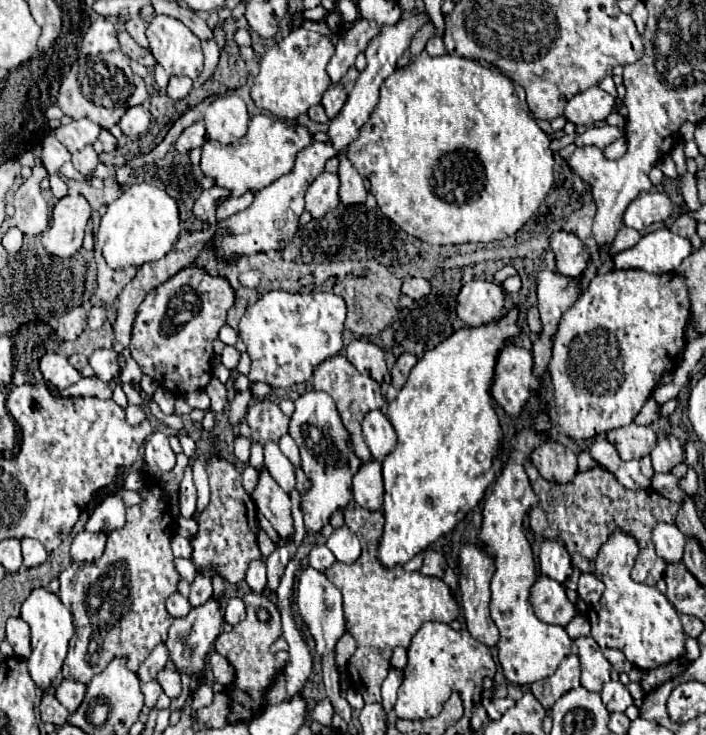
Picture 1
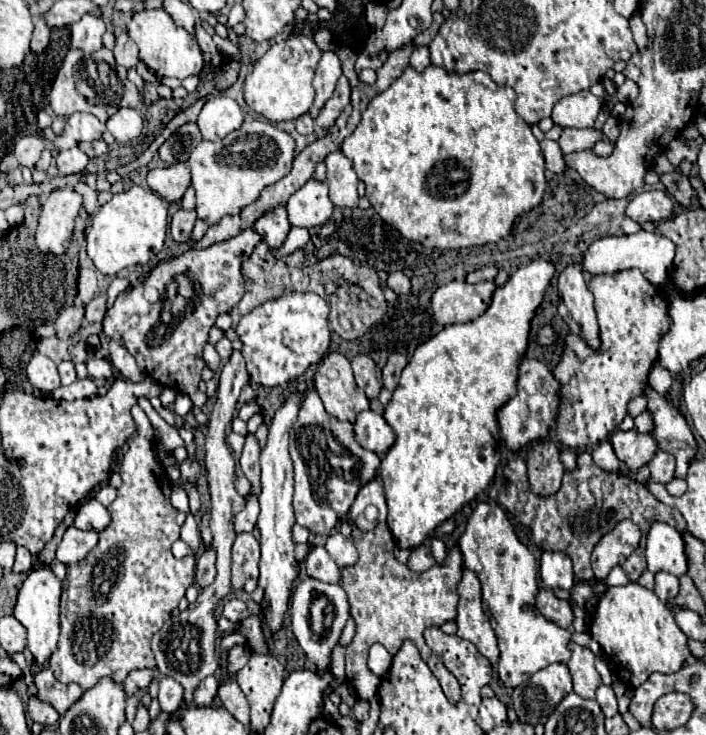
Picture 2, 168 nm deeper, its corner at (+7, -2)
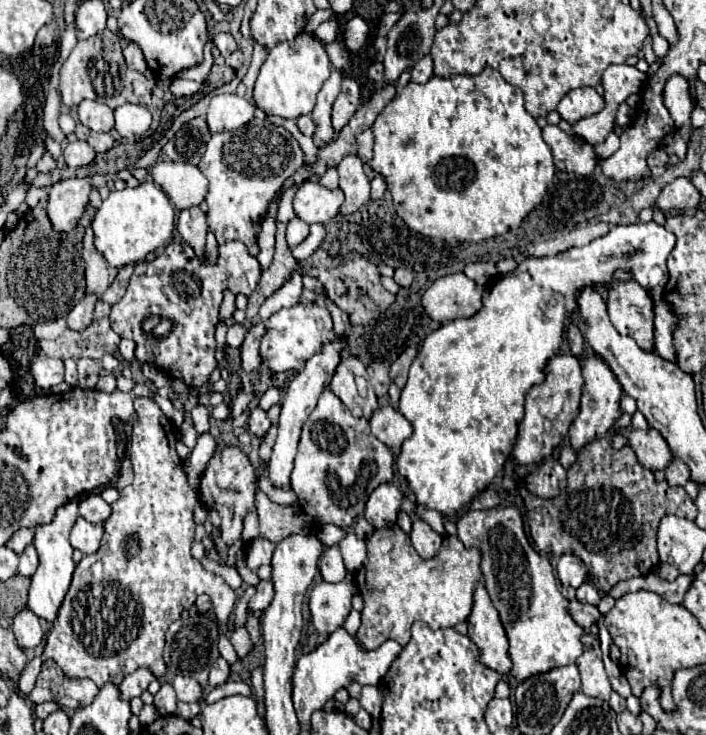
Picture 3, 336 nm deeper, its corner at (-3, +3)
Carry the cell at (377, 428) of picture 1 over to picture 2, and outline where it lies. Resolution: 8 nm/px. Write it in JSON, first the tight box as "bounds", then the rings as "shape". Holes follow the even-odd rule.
{"bounds":[354,411,396,457],"shape":[[[362,411],[354,423],[356,439],[364,449],[370,449],[378,453],[380,457],[386,455],[386,451],[394,445],[396,433],[386,423],[386,419],[374,411]]]}

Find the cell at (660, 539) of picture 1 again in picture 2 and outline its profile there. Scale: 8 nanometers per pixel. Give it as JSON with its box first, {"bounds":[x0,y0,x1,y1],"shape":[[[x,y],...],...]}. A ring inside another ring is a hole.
{"bounds":[646,523,688,577],"shape":[[[652,523],[646,537],[646,561],[650,573],[666,571],[682,577],[688,571],[682,533],[666,523]]]}

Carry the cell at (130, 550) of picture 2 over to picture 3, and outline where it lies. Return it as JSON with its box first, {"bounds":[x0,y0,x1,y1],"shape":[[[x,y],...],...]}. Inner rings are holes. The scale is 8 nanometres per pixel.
{"bounds":[44,398,236,688],"shape":[[[136,398],[136,400],[134,400],[134,408],[136,408],[136,420],[134,420],[134,424],[132,424],[134,430],[132,430],[132,446],[130,446],[130,462],[132,462],[132,466],[134,466],[134,482],[132,482],[130,486],[126,486],[126,488],[120,492],[120,498],[112,504],[112,516],[104,522],[104,530],[106,530],[106,532],[104,532],[100,550],[98,550],[96,554],[84,556],[84,558],[78,562],[78,566],[76,566],[76,570],[74,570],[73,573],[70,590],[68,590],[68,594],[66,594],[62,606],[60,606],[58,618],[56,618],[54,624],[52,624],[52,630],[50,630],[50,634],[48,634],[46,648],[44,648],[44,654],[46,654],[48,658],[52,658],[52,660],[64,670],[64,674],[66,674],[68,678],[90,678],[90,680],[96,682],[98,688],[104,686],[106,682],[120,684],[120,682],[124,680],[124,676],[132,674],[132,672],[138,670],[138,668],[148,668],[148,670],[152,670],[152,674],[154,674],[156,678],[160,678],[160,676],[164,674],[164,670],[166,670],[166,664],[164,664],[164,660],[162,660],[164,634],[166,634],[168,626],[170,626],[174,620],[180,618],[180,612],[182,612],[186,606],[192,606],[192,604],[194,604],[196,596],[208,594],[208,596],[212,596],[212,600],[214,600],[214,608],[230,608],[230,612],[232,612],[234,602],[236,602],[236,594],[234,594],[234,590],[224,582],[224,578],[218,576],[218,574],[206,572],[206,570],[200,566],[200,562],[198,562],[196,558],[192,558],[192,554],[190,554],[190,546],[192,546],[192,540],[194,540],[194,526],[196,526],[196,524],[194,524],[194,518],[192,518],[192,510],[194,510],[194,504],[196,504],[198,496],[196,496],[196,492],[188,486],[188,480],[186,480],[186,476],[184,476],[184,472],[182,472],[180,458],[178,458],[178,454],[176,454],[176,450],[174,450],[176,440],[174,440],[172,434],[170,434],[172,430],[166,430],[166,432],[164,432],[164,430],[158,430],[160,424],[166,426],[166,424],[170,424],[170,422],[166,420],[166,416],[162,414],[160,406],[158,406],[152,398]]]}

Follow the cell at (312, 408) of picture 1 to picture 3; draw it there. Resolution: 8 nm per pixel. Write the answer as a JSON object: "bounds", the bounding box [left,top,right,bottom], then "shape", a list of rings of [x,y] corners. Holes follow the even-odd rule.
{"bounds":[290,388,394,528],"shape":[[[326,388],[318,406],[302,426],[290,482],[302,510],[310,514],[316,524],[336,524],[346,528],[364,512],[370,490],[392,480],[392,466],[394,458],[390,448],[370,434],[368,420],[354,418],[340,398]]]}

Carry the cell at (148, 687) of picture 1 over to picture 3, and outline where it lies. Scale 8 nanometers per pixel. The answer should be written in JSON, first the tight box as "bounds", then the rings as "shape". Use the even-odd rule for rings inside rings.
{"bounds":[154,684,177,715],"shape":[[[163,684],[156,695],[154,695],[154,705],[161,715],[174,714],[177,708],[177,697],[171,684]]]}

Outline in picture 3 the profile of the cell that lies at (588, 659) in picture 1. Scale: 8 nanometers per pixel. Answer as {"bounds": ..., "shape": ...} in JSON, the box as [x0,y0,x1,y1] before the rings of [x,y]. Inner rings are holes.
{"bounds":[576,634,612,700],"shape":[[[584,634],[582,644],[584,644],[584,654],[576,660],[576,666],[582,676],[582,692],[586,696],[608,700],[612,686],[610,686],[610,680],[608,680],[604,664],[602,664],[600,640],[596,636]]]}

